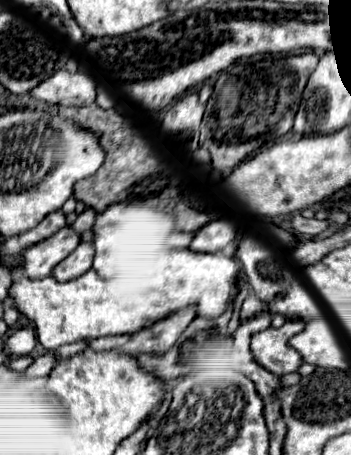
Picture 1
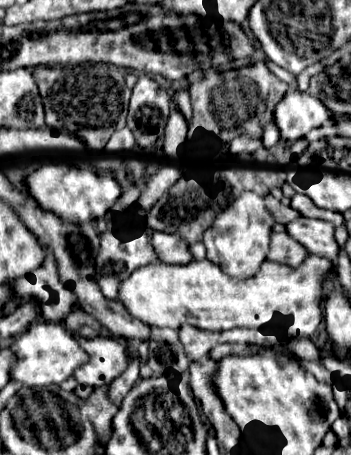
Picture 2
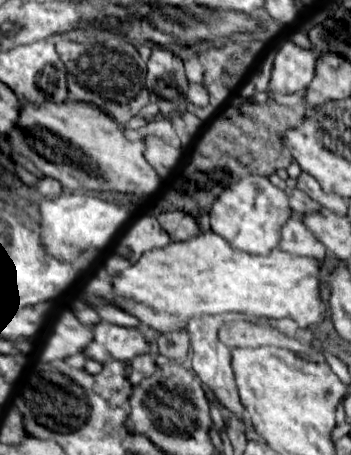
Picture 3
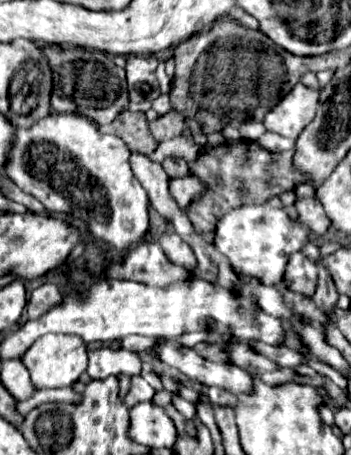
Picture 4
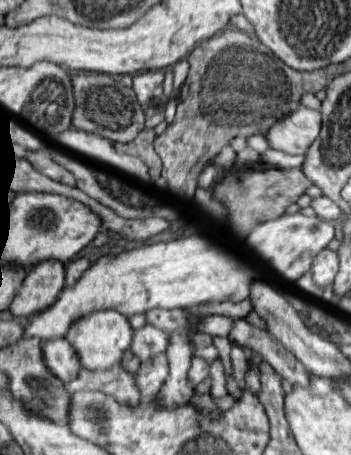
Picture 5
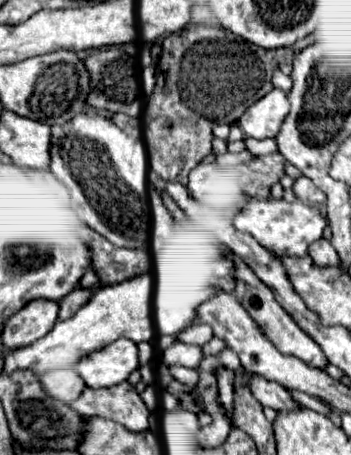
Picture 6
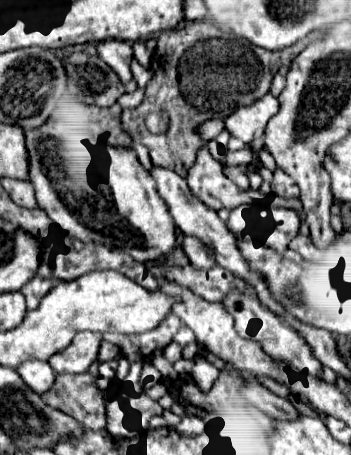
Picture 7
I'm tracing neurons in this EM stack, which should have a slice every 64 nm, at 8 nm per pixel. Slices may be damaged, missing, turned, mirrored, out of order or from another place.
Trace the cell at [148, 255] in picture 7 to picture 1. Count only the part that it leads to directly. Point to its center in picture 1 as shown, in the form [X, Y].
[286, 179]

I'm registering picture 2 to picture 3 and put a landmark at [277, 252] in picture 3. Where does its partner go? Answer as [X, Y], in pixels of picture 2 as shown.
[269, 263]

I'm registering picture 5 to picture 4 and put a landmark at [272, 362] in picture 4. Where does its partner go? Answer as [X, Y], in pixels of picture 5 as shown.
[316, 341]

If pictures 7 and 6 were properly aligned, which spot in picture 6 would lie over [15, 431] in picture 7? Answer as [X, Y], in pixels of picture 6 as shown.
[43, 441]

